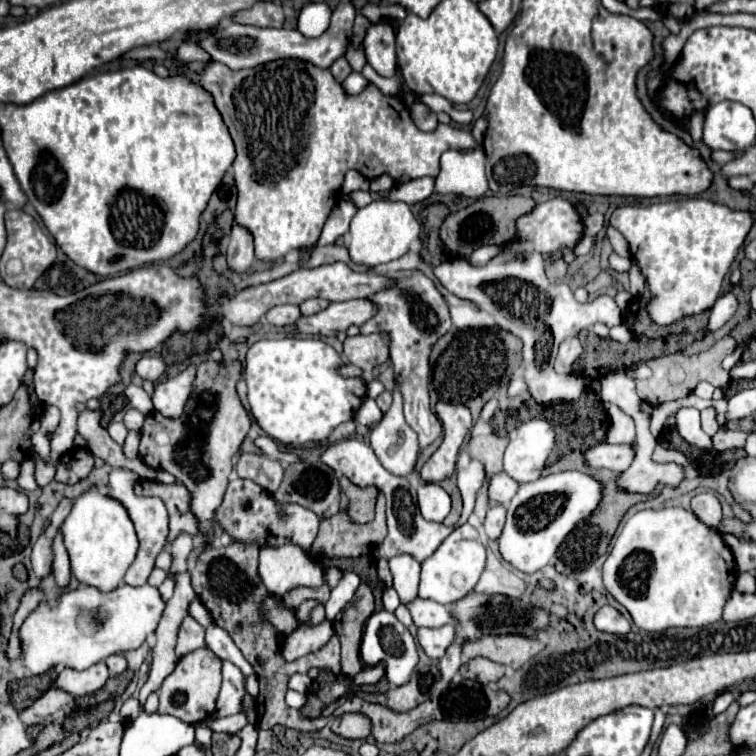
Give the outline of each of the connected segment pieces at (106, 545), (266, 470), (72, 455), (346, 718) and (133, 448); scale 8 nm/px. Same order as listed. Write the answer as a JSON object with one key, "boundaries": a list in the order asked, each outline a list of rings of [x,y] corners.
{"boundaries":[[[[96,485],[74,499],[62,525],[62,537],[70,555],[72,575],[80,583],[92,585],[100,591],[114,591],[120,585],[138,551],[138,537],[128,509],[118,499],[100,491]]],[[[242,453],[236,463],[236,471],[240,477],[252,479],[260,487],[264,487],[268,493],[272,493],[284,477],[284,467],[280,465],[280,461],[272,461],[256,453]]],[[[74,447],[60,459],[56,481],[78,483],[88,477],[92,467],[94,467],[94,455],[86,447]]],[[[346,713],[332,721],[332,731],[344,739],[366,739],[370,735],[370,721],[360,713]]],[[[131,431],[126,437],[123,445],[123,451],[126,457],[129,458],[129,453],[138,453],[140,434],[136,431]]]]}

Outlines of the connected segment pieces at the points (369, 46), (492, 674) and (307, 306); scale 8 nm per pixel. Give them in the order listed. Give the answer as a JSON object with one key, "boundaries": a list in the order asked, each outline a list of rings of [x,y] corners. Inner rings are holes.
{"boundaries":[[[[376,23],[366,31],[364,51],[368,63],[382,77],[396,77],[396,35],[388,23]]],[[[474,657],[466,663],[466,677],[468,679],[474,679],[478,683],[492,683],[492,681],[498,681],[500,677],[504,675],[504,665],[500,663],[494,663],[490,659],[484,659],[484,657]]],[[[308,299],[300,305],[300,311],[302,311],[302,315],[316,315],[316,313],[324,311],[328,305],[330,303],[324,301],[324,299]]]]}

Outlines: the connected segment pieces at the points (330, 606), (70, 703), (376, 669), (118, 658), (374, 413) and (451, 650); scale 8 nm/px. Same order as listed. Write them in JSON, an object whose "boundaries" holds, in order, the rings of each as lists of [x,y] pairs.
{"boundaries":[[[[345,572],[344,581],[332,591],[330,599],[326,601],[326,619],[334,621],[339,612],[344,609],[346,603],[354,597],[356,589],[360,587],[361,579],[353,572]]],[[[52,687],[48,689],[40,699],[34,701],[28,709],[20,711],[20,719],[26,725],[38,725],[38,723],[48,723],[48,721],[64,721],[76,707],[76,701],[70,693]]],[[[374,665],[374,667],[364,667],[352,681],[378,681],[384,675],[384,665]]],[[[110,655],[110,657],[106,659],[106,665],[108,665],[108,669],[110,669],[110,675],[120,675],[120,673],[126,671],[128,661],[126,661],[122,655]]],[[[366,397],[364,401],[362,401],[362,405],[360,405],[360,409],[356,411],[356,423],[360,423],[360,425],[366,425],[366,427],[372,427],[372,425],[376,425],[378,421],[380,421],[380,417],[382,417],[382,411],[378,409],[378,405],[376,405],[376,401],[374,399],[370,399],[370,397]]],[[[456,641],[454,645],[448,647],[446,655],[439,661],[442,679],[444,679],[444,681],[451,681],[452,677],[458,673],[458,667],[460,667],[460,665],[462,665],[462,661],[460,661],[460,643]]]]}

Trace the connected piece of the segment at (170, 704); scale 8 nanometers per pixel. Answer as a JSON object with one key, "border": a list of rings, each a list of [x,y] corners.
{"border":[[[196,649],[196,653],[188,653],[176,663],[172,675],[168,675],[158,691],[160,695],[160,713],[168,713],[180,717],[188,723],[206,721],[216,709],[216,697],[220,693],[222,675],[220,675],[220,659],[210,649]]]}

